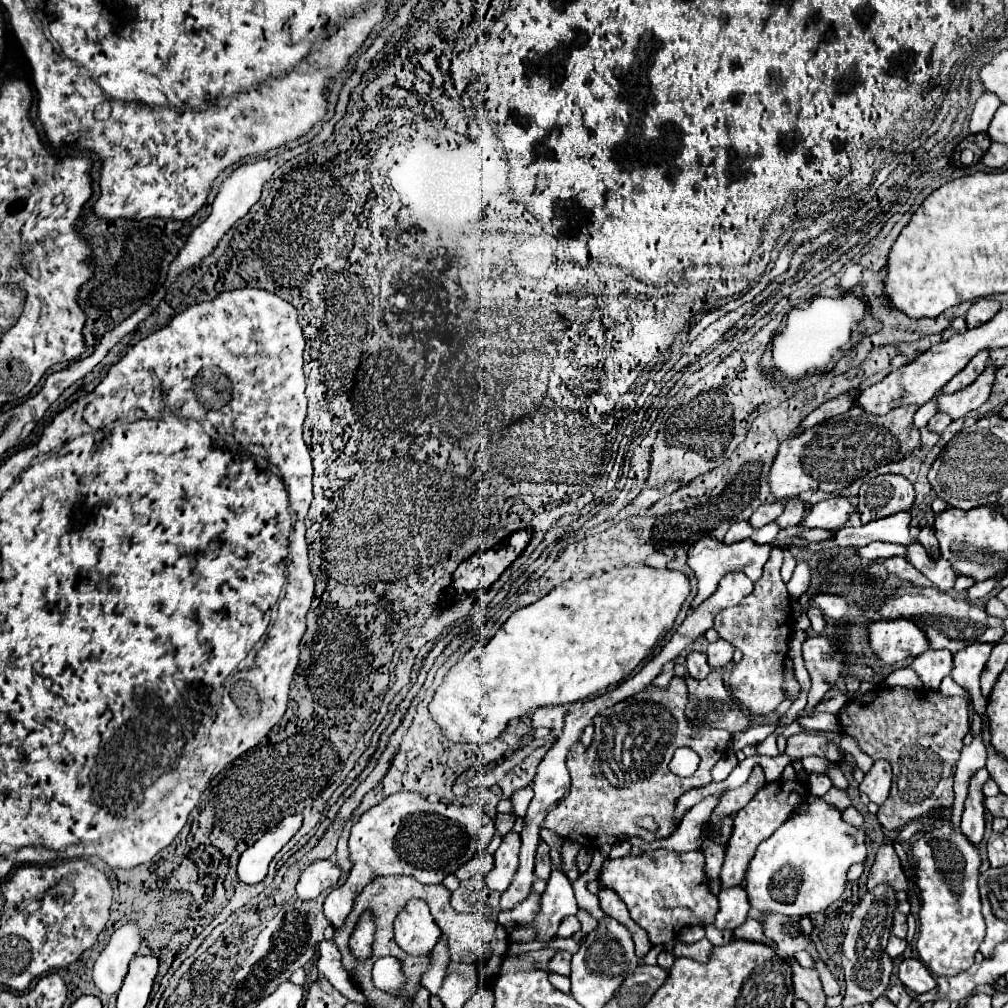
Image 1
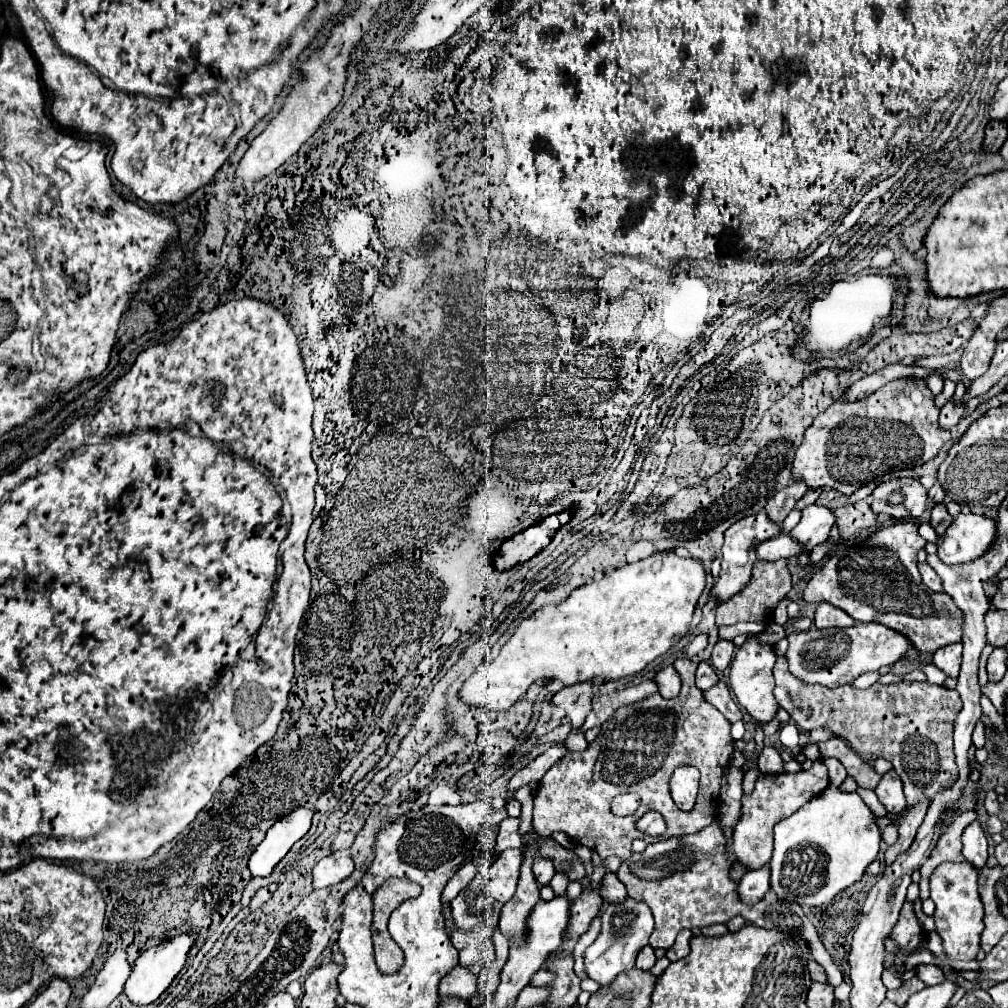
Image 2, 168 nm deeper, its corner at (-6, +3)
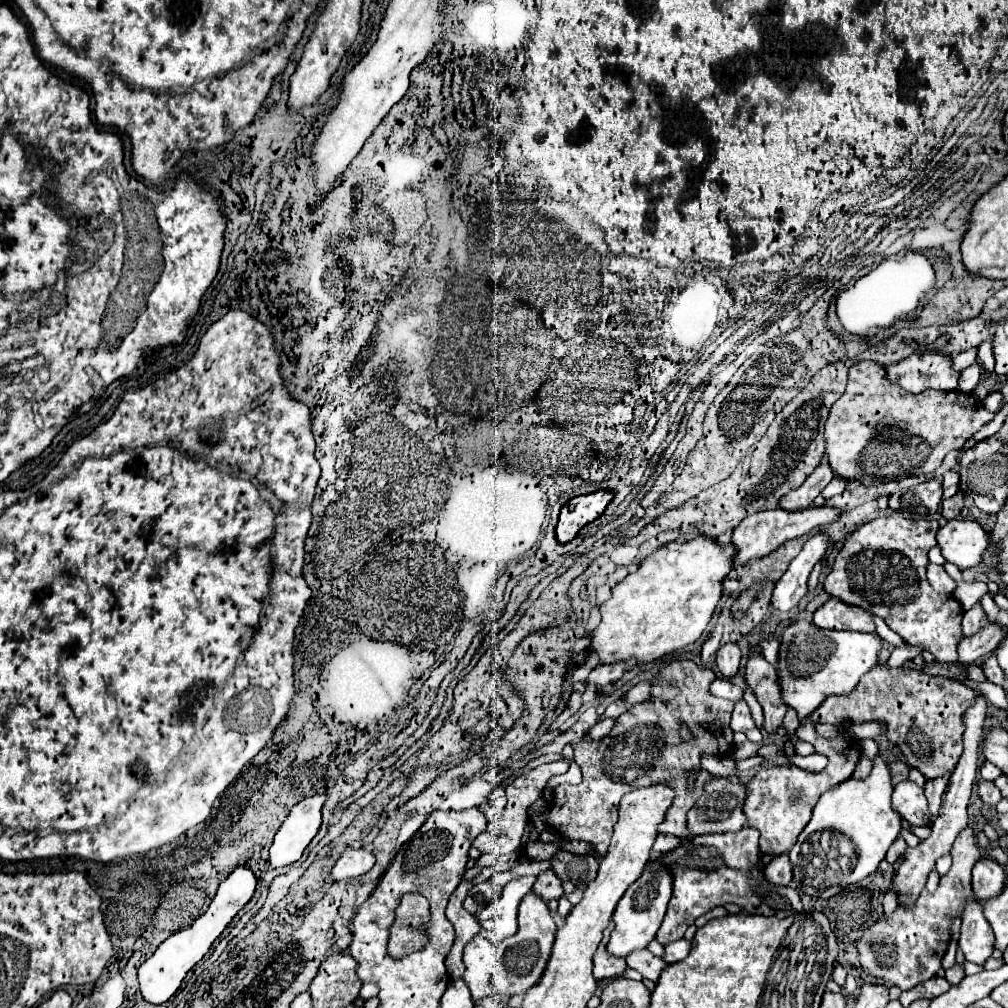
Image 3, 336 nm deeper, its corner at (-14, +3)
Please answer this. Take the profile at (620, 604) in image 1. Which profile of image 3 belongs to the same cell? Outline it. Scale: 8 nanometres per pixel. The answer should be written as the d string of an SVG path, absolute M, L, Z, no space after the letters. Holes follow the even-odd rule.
M699 536L685 544L671 542L657 550L655 554L647 556L643 564L637 568L637 572L629 574L625 580L613 586L611 598L599 604L601 624L591 632L589 652L599 656L599 664L615 664L629 660L635 660L637 664L647 664L673 650L697 642L721 598L721 582L733 568L731 562L733 554L735 554L733 546L721 548L715 540Z

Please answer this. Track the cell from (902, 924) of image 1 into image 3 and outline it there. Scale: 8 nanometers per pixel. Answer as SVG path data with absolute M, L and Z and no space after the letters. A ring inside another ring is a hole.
M967 826L959 832L951 848L951 856L953 866L945 876L941 876L939 888L933 894L919 894L911 910L897 906L889 918L879 920L865 930L859 940L859 962L869 976L881 978L885 984L899 986L901 990L909 990L937 974L947 950L951 920L963 912L963 900L971 896L971 868L981 858L973 828Z

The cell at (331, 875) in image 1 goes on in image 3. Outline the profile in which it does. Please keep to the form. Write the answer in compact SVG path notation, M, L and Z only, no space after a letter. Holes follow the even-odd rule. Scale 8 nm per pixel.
M347 848L339 860L335 862L331 876L333 880L345 880L345 878L357 878L369 872L375 864L375 856L365 848Z

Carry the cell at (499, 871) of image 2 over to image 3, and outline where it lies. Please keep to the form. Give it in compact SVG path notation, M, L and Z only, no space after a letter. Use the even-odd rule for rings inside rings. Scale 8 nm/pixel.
M519 876L505 884L503 896L477 914L481 926L493 932L499 940L511 938L517 932L517 908L523 896L533 888L535 876Z

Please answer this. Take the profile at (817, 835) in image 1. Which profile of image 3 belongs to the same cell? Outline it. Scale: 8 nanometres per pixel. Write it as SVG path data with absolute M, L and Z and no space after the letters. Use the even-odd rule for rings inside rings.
M864 739L859 741L859 746L861 756L873 762L873 772L863 780L849 778L829 788L815 804L811 820L803 828L803 832L825 832L825 830L839 832L855 844L857 864L849 872L847 886L858 883L859 880L867 878L877 870L879 862L885 858L887 848L893 844L893 840L899 836L899 830L901 830L901 816L891 808L893 786L889 780L889 768L881 760L878 744L873 739Z

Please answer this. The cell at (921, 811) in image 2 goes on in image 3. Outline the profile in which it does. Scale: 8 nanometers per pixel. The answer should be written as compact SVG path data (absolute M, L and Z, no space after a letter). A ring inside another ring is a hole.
M945 774L945 776L935 778L935 780L929 780L929 782L925 784L925 796L927 796L927 802L929 802L929 816L931 816L929 824L931 824L931 822L937 818L937 814L939 814L941 794L943 794L943 790L945 790L945 786L947 786L949 776L951 776L951 774Z

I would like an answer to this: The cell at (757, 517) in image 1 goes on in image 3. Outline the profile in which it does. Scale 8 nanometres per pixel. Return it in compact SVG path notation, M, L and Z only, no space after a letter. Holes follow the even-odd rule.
M823 458L819 468L815 468L815 472L795 490L791 490L787 496L783 496L783 500L779 500L779 508L787 510L787 512L795 512L795 510L803 510L807 506L813 504L813 500L821 494L821 490L835 478L833 470L829 468L827 460Z

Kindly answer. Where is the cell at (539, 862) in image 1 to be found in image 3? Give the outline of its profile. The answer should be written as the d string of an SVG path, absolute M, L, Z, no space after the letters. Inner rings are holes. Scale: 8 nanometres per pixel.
M543 870L537 876L533 892L549 902L549 900L559 900L563 896L563 886L561 880L553 874L553 870Z

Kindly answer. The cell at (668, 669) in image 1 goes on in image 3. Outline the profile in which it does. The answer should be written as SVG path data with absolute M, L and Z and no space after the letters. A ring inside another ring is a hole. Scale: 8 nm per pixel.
M555 760L555 762L551 762L551 764L541 764L541 766L537 766L537 768L529 770L529 772L525 772L525 774L521 774L519 778L515 778L515 780L507 786L507 806L503 808L503 812L501 812L497 818L493 818L493 820L487 824L485 832L481 832L481 834L475 838L473 846L479 848L481 854L491 852L493 856L509 854L509 852L521 848L523 828L525 828L525 824L529 822L529 816L527 816L529 806L541 796L541 792L543 792L543 788L545 788L547 780L549 780L553 774L563 774L567 768L569 768L567 760Z

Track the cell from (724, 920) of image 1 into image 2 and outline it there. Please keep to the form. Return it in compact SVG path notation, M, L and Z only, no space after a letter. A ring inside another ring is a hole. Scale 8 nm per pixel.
M763 866L759 870L749 870L743 876L741 884L739 884L739 896L741 896L741 900L747 902L747 904L759 902L765 896L765 892L769 892L769 888L771 888L769 876L771 876L769 866Z

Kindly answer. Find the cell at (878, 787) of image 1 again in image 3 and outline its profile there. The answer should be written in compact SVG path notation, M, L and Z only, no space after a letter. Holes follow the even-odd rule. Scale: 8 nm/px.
M903 780L893 788L893 808L899 812L909 824L925 826L929 818L927 800L923 788L913 780Z

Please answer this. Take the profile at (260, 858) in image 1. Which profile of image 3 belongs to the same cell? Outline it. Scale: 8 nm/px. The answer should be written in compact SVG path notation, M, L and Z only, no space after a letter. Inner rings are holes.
M323 794L309 796L295 804L275 834L269 848L271 868L289 866L301 858L307 844L313 840L321 826L321 806L325 802Z

